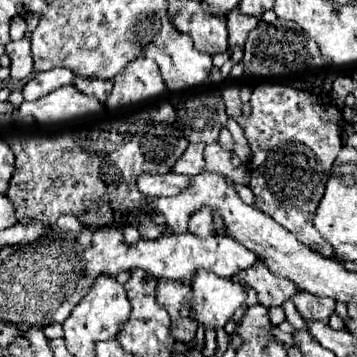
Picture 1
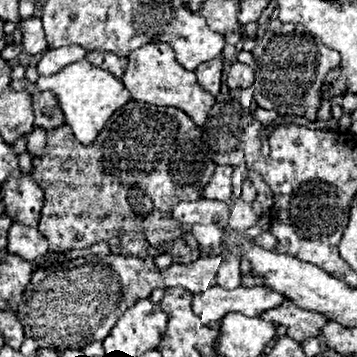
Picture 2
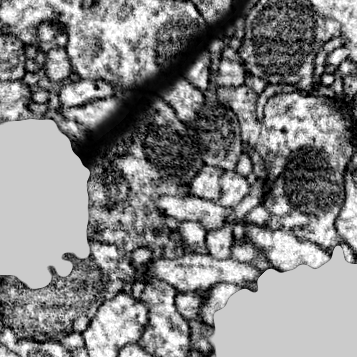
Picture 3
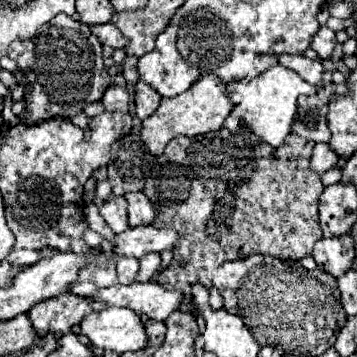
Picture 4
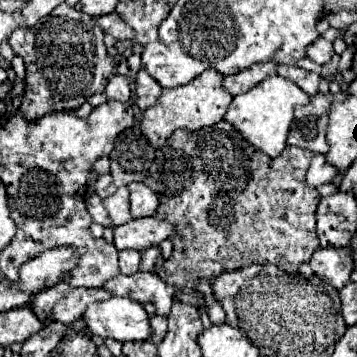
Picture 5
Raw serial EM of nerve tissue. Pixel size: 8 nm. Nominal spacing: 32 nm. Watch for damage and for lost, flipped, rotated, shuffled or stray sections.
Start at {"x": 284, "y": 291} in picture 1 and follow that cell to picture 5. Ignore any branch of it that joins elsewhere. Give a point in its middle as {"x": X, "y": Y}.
{"x": 65, "y": 303}

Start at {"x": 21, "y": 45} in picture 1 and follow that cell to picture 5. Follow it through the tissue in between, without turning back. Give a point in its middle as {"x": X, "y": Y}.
{"x": 321, "y": 52}

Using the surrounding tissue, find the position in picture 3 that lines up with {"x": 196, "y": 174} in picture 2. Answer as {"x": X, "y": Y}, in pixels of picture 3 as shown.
{"x": 181, "y": 169}

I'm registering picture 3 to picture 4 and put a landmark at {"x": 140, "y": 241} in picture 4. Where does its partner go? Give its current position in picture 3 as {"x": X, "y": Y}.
{"x": 203, "y": 214}

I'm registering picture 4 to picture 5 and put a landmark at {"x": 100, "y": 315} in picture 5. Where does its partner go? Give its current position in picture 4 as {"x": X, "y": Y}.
{"x": 98, "y": 325}

